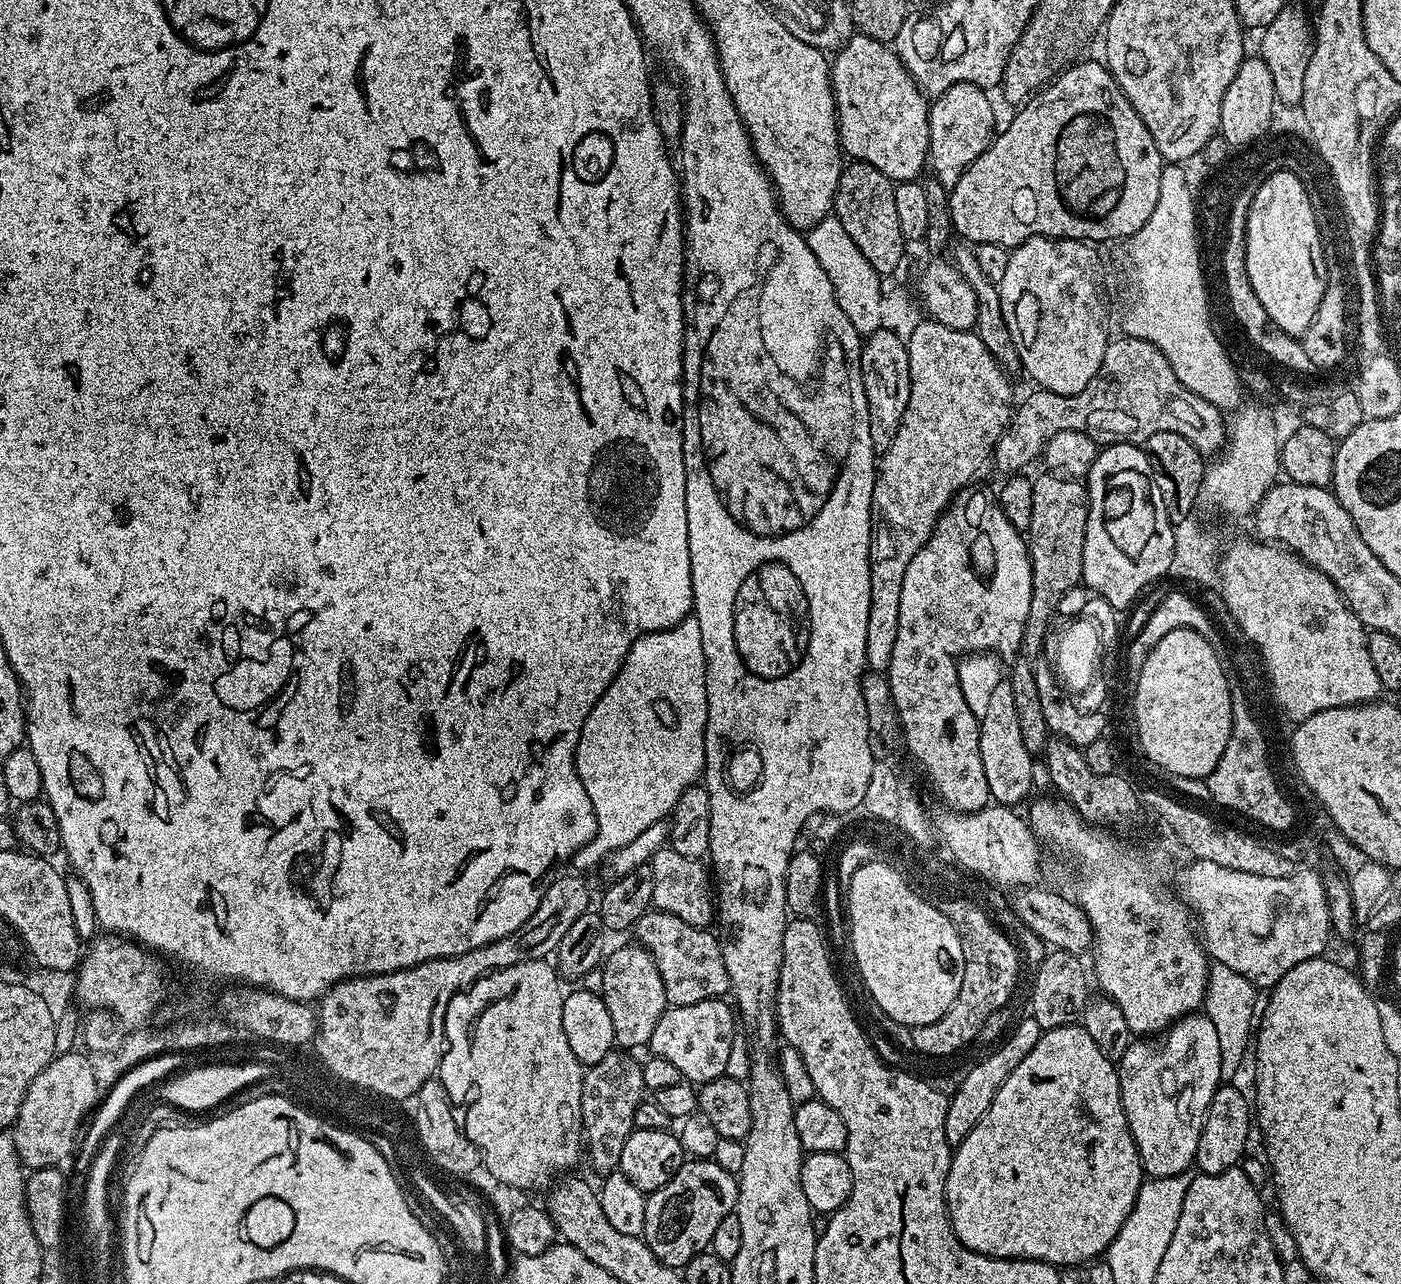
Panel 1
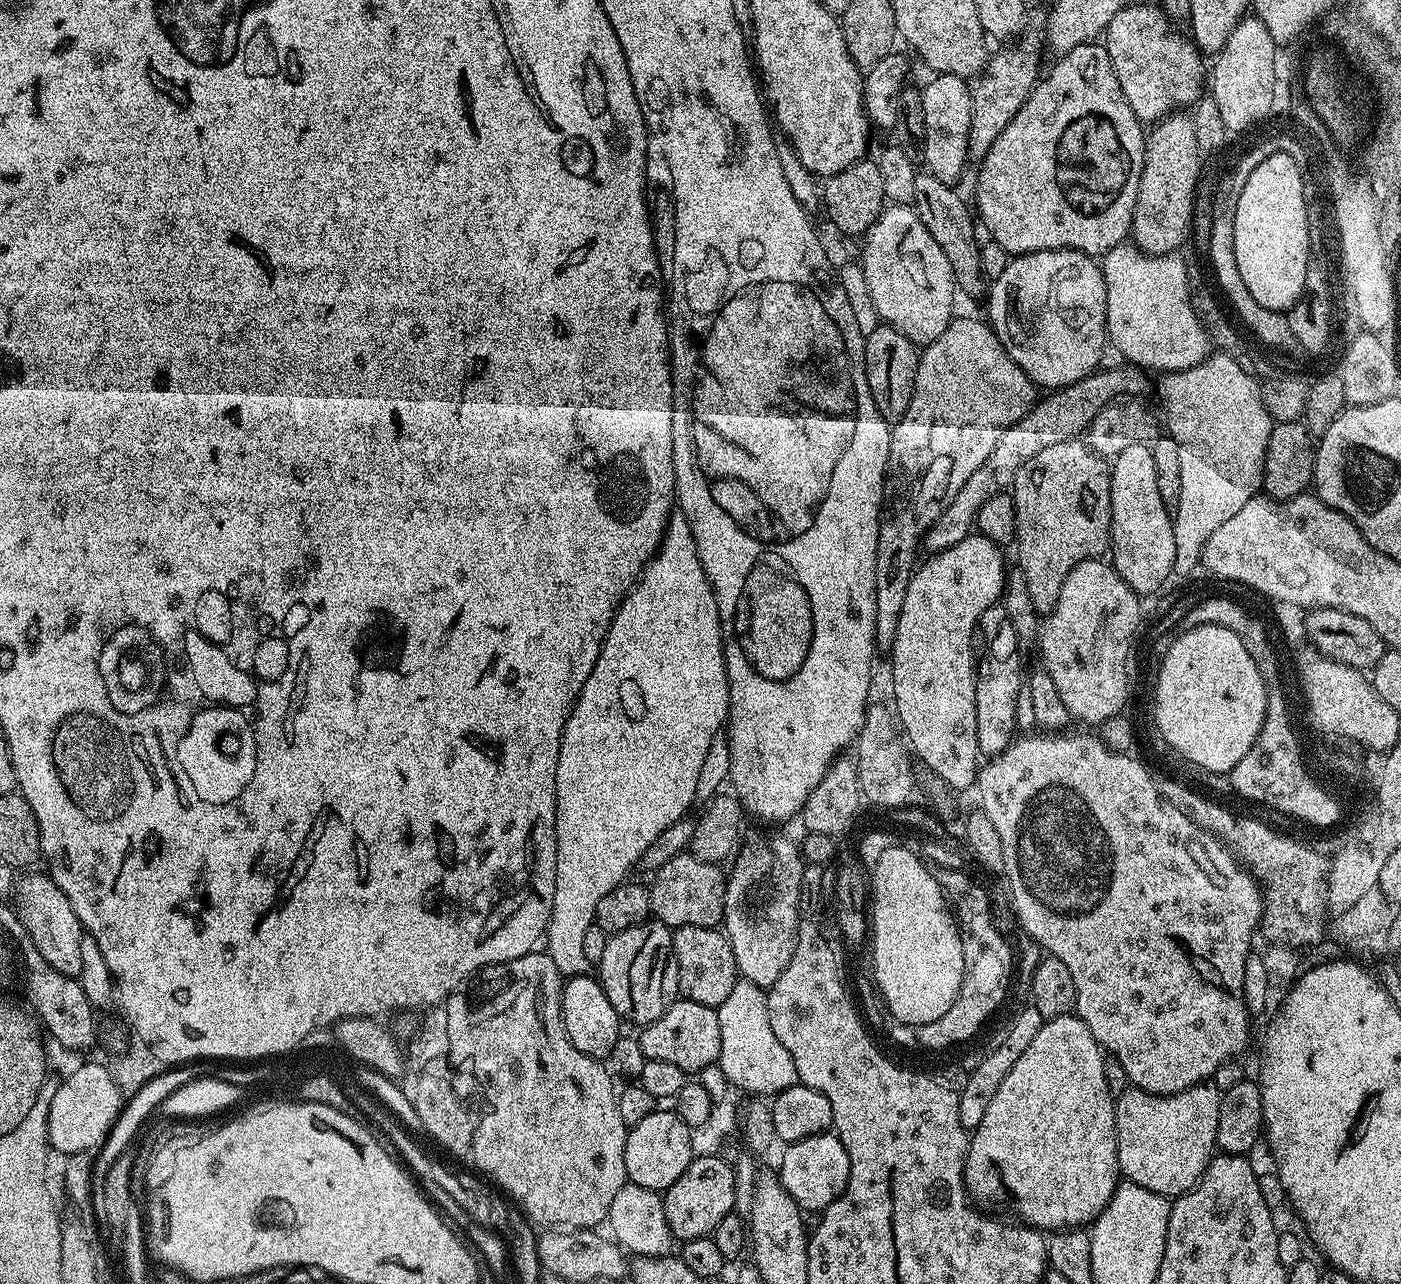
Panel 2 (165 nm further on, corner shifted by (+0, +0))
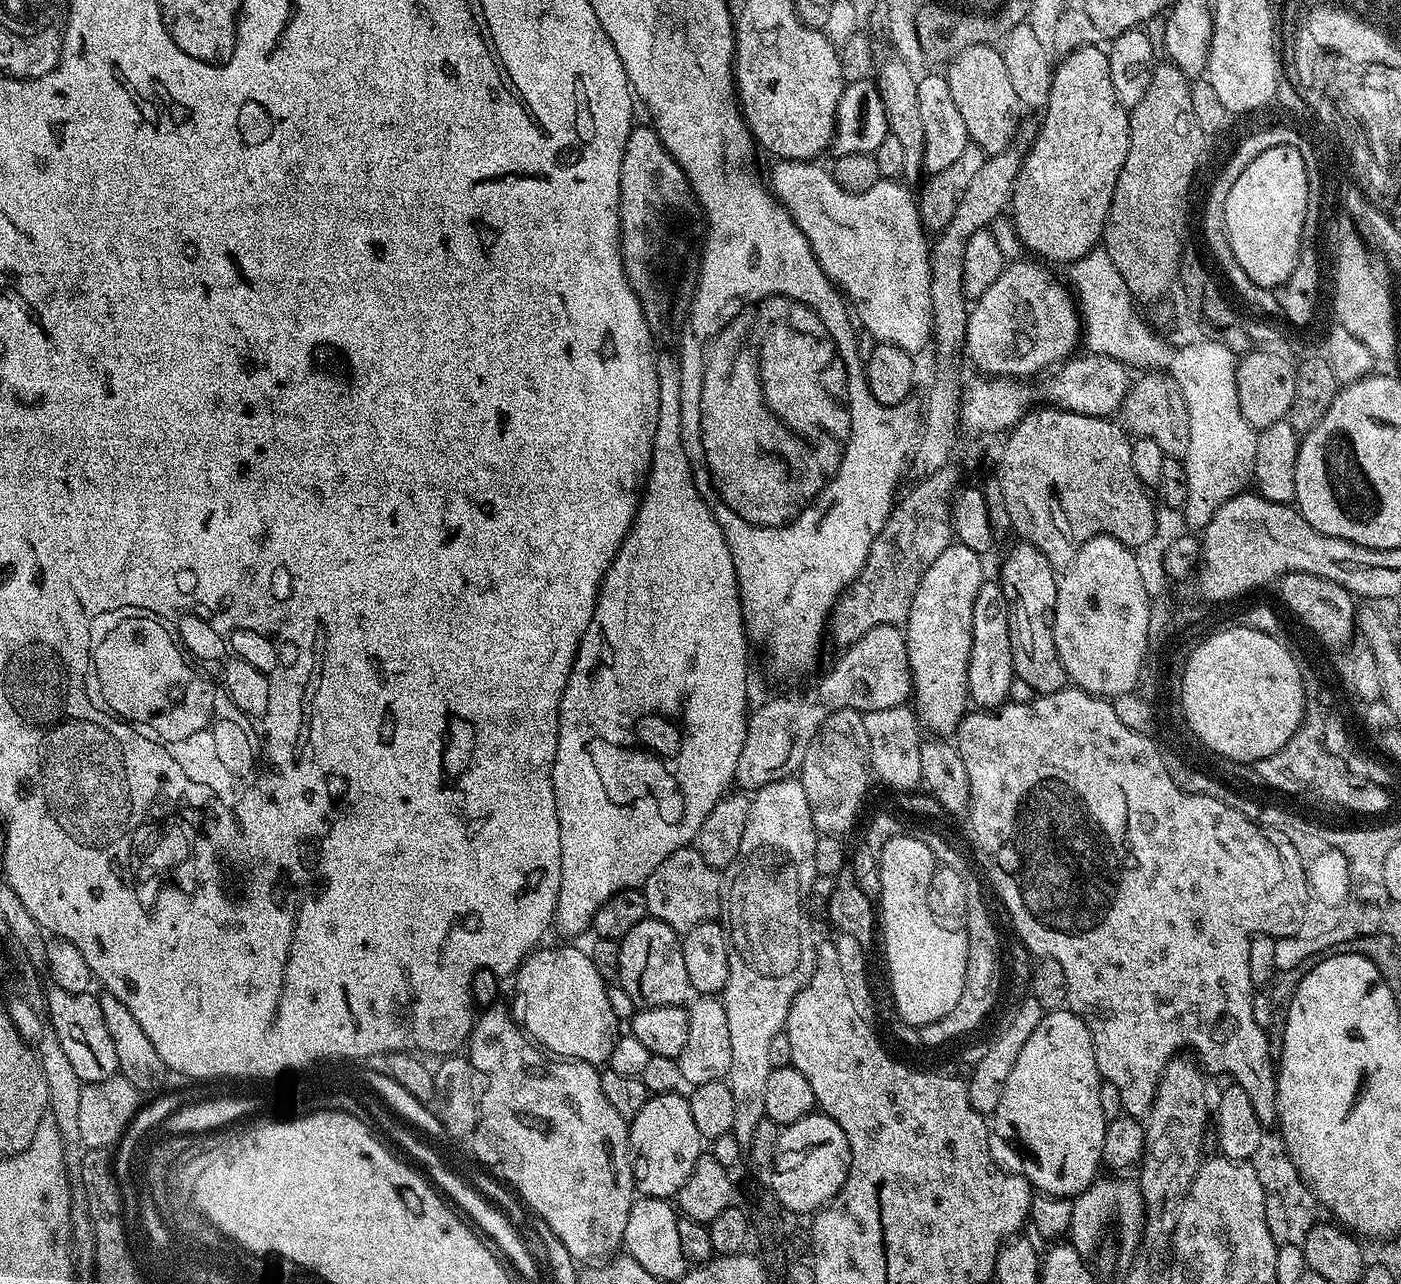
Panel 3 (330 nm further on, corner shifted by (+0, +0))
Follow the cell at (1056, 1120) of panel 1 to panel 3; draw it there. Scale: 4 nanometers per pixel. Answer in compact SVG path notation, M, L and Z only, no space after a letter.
M1067 1010L1045 1011L1042 1022L1030 1034L1026 1046L1018 1053L1018 1062L1006 1078L1006 1090L1002 1090L1002 1102L994 1113L994 1128L1008 1140L1017 1140L1022 1151L1028 1155L1026 1175L1037 1193L1045 1196L1075 1198L1086 1191L1098 1177L1104 1158L1104 1139L1108 1121L1102 1114L1098 1099L1100 1071L1094 1058L1094 1042L1090 1030L1080 1016Z

